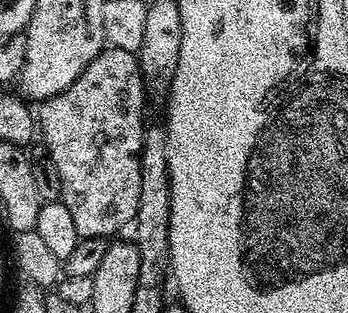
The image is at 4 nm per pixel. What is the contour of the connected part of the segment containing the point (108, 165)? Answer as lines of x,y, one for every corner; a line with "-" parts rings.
106,48
103,49
101,54
97,54
95,58
92,60
92,64
88,64
84,68
84,72
80,72
80,76
76,76
76,80
72,84
68,84
68,88
64,88
62,91
60,91
59,94
53,94
52,97
45,99
41,103
42,107
37,107
36,110
36,126
37,129
40,131
40,138
43,138
44,141
46,141
46,150
45,153
48,155
49,160
52,164
56,164
56,172
60,174
60,188
62,189
62,197
61,201
66,205
68,208
68,212
72,214
72,221
76,224
76,232
78,233
79,239
86,240
86,238
106,238
109,239
111,236
109,234
114,234
117,232
117,230
122,230
131,225
133,223
133,220
136,215
138,215
138,205
140,204
140,160
142,159
142,136
144,133
144,121
142,122
142,108
146,104
146,92
142,88
142,82
144,84
144,75
142,73
142,70
139,66
139,55
137,53
134,53
132,51
122,51
122,50
115,50
113,48

